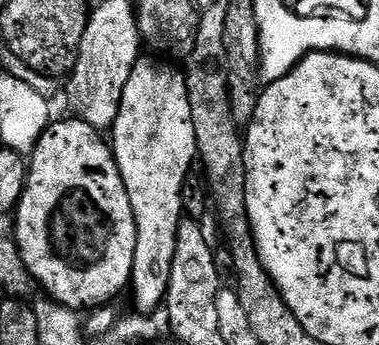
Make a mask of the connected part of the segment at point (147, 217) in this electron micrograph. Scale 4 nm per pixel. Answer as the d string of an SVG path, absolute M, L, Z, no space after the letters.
M155 56L140 57L129 76L129 84L125 84L117 120L109 131L109 145L115 151L115 163L129 192L129 204L133 208L137 228L137 248L133 256L129 294L135 297L134 309L140 315L153 313L167 301L167 289L173 272L173 256L177 252L177 228L185 217L182 185L185 184L187 175L192 173L194 166L191 165L196 165L199 153L197 136L193 132L193 112L189 108L189 92L184 71L174 70L166 64L171 65Z

